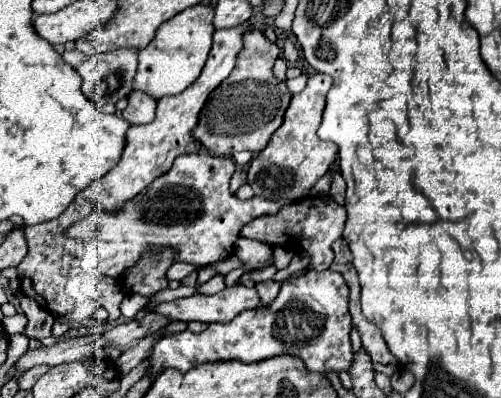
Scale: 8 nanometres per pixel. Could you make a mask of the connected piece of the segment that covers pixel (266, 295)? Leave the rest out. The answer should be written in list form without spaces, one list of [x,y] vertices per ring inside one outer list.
[[[264,281],[264,283],[258,283],[258,285],[256,285],[256,289],[258,289],[258,293],[260,293],[262,303],[270,305],[270,303],[276,299],[278,291],[280,291],[280,283],[274,283],[274,281]]]

